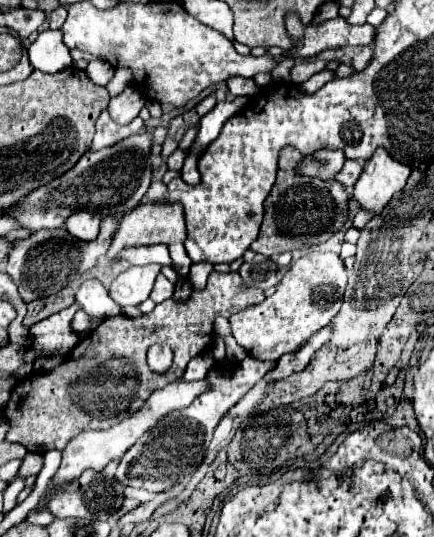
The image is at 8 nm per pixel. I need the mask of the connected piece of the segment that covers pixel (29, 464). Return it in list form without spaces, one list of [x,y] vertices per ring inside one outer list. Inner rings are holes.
[[[29,452],[29,454],[23,458],[23,464],[21,464],[19,474],[21,474],[21,476],[33,476],[33,474],[39,474],[41,466],[43,466],[43,456],[41,456],[41,454]]]

